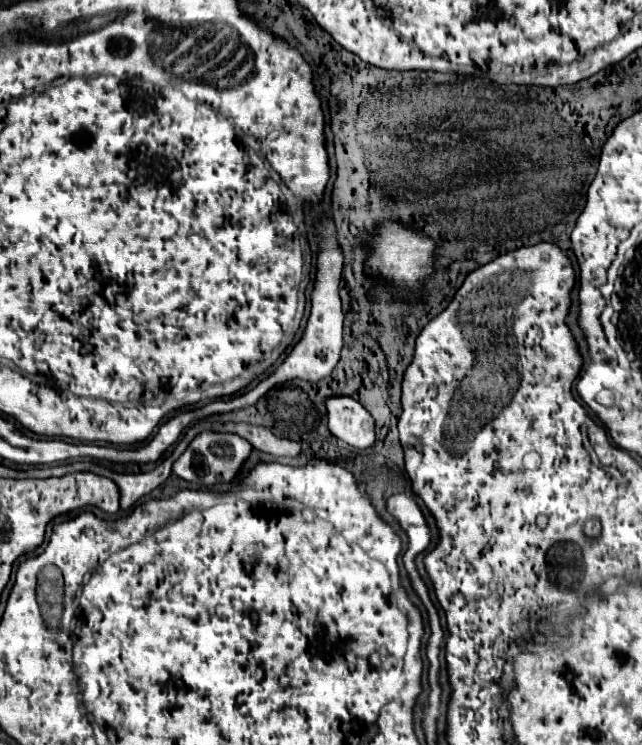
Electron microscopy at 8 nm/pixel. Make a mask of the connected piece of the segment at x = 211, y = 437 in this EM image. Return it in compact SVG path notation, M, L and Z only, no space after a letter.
M201 432L183 452L183 456L173 464L173 472L197 488L213 486L217 482L229 484L241 472L241 466L249 458L249 454L251 454L251 444L239 438L237 434Z

